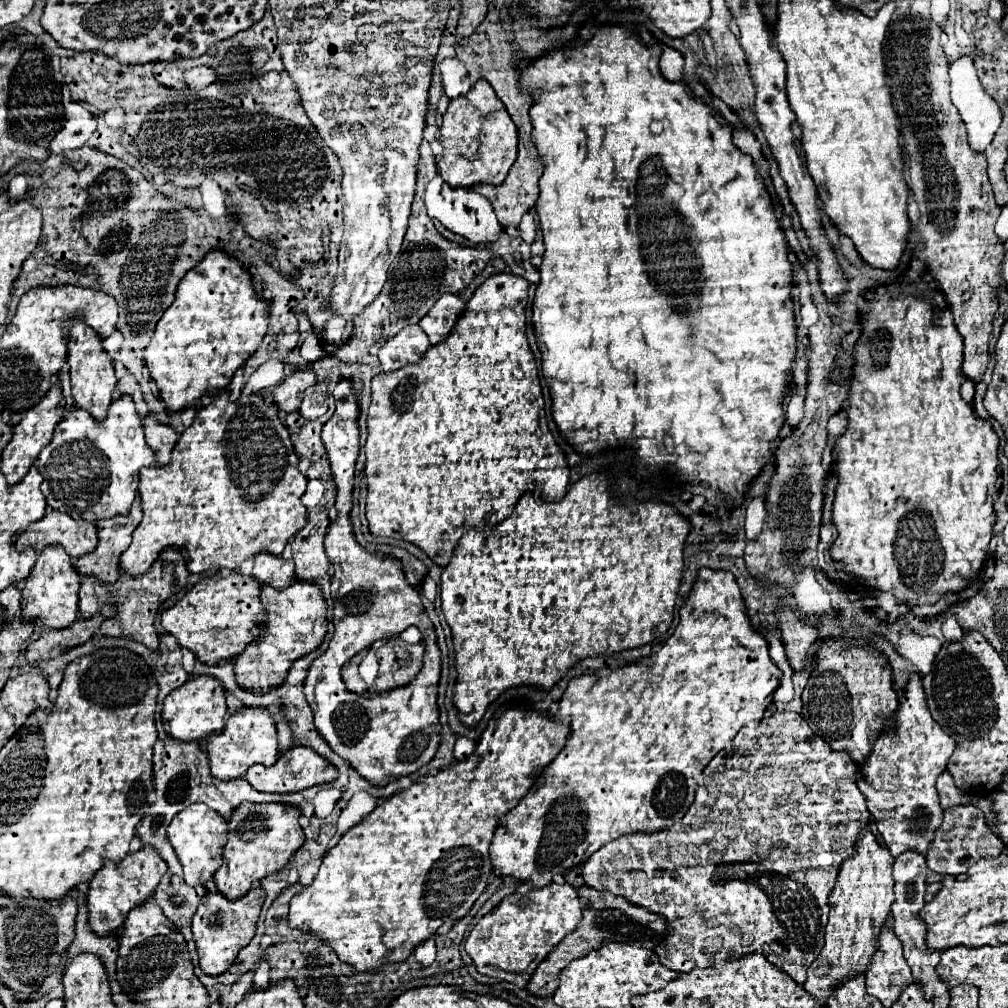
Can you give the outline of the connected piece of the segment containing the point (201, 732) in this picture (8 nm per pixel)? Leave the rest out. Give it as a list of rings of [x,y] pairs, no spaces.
[[[211,676],[189,678],[181,688],[173,690],[163,704],[163,724],[167,726],[169,736],[181,742],[197,742],[211,732],[219,732],[219,728],[225,726],[225,714],[225,692]]]

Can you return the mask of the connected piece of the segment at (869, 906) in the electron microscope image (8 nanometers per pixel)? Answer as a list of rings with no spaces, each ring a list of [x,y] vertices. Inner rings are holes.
[[[865,830],[857,840],[855,856],[841,866],[837,884],[829,898],[831,912],[825,928],[825,946],[817,960],[809,966],[807,982],[803,984],[817,1004],[827,1006],[825,996],[829,996],[829,988],[841,984],[849,972],[867,972],[869,960],[879,948],[879,934],[893,904],[893,860],[895,858],[889,854],[889,850],[877,842],[875,834]]]

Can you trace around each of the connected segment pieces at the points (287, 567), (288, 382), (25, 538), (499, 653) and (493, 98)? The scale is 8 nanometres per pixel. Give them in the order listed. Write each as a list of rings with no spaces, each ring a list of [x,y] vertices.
[[[261,552],[255,558],[255,566],[253,566],[251,576],[257,582],[273,586],[273,588],[287,588],[289,584],[295,582],[293,568],[295,568],[293,560],[283,560],[277,556],[269,556],[267,552]]]
[[[297,370],[291,376],[287,376],[275,390],[273,390],[273,402],[281,412],[297,412],[303,402],[303,392],[317,382],[315,374],[311,370]]]
[[[53,510],[43,520],[33,522],[29,530],[17,540],[15,548],[33,548],[41,552],[47,546],[59,544],[71,558],[79,558],[93,552],[97,548],[97,542],[95,524],[81,524],[81,520],[73,520],[71,516]]]
[[[589,474],[577,480],[559,502],[545,502],[533,494],[525,494],[519,498],[511,516],[505,518],[501,524],[483,530],[471,528],[459,540],[459,546],[455,548],[449,566],[443,568],[441,574],[441,602],[443,602],[445,620],[453,634],[453,648],[455,648],[457,684],[453,688],[453,704],[459,712],[457,714],[459,720],[465,726],[473,728],[483,718],[487,706],[495,702],[509,688],[533,686],[549,692],[583,658],[639,648],[669,630],[673,622],[673,608],[675,608],[675,600],[681,584],[681,572],[683,572],[683,544],[691,526],[683,516],[677,514],[673,506],[667,506],[663,502],[635,502],[635,506],[621,506],[617,498],[611,496],[609,486],[611,480],[605,474]]]
[[[479,80],[465,96],[449,102],[447,112],[443,116],[443,126],[439,128],[439,142],[443,146],[443,154],[437,162],[437,170],[441,178],[453,188],[471,188],[479,182],[499,186],[517,158],[517,128],[487,80]]]

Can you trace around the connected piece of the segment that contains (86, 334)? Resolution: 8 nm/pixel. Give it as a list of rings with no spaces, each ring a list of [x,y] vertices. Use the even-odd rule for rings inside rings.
[[[71,320],[71,338],[69,338],[69,354],[67,354],[67,362],[71,366],[71,392],[73,392],[73,400],[75,406],[81,410],[87,410],[95,420],[105,420],[107,408],[113,400],[113,392],[115,392],[115,372],[113,372],[113,362],[107,356],[107,352],[101,346],[101,338],[97,336],[97,332],[89,330],[89,326],[85,326],[81,320]]]

